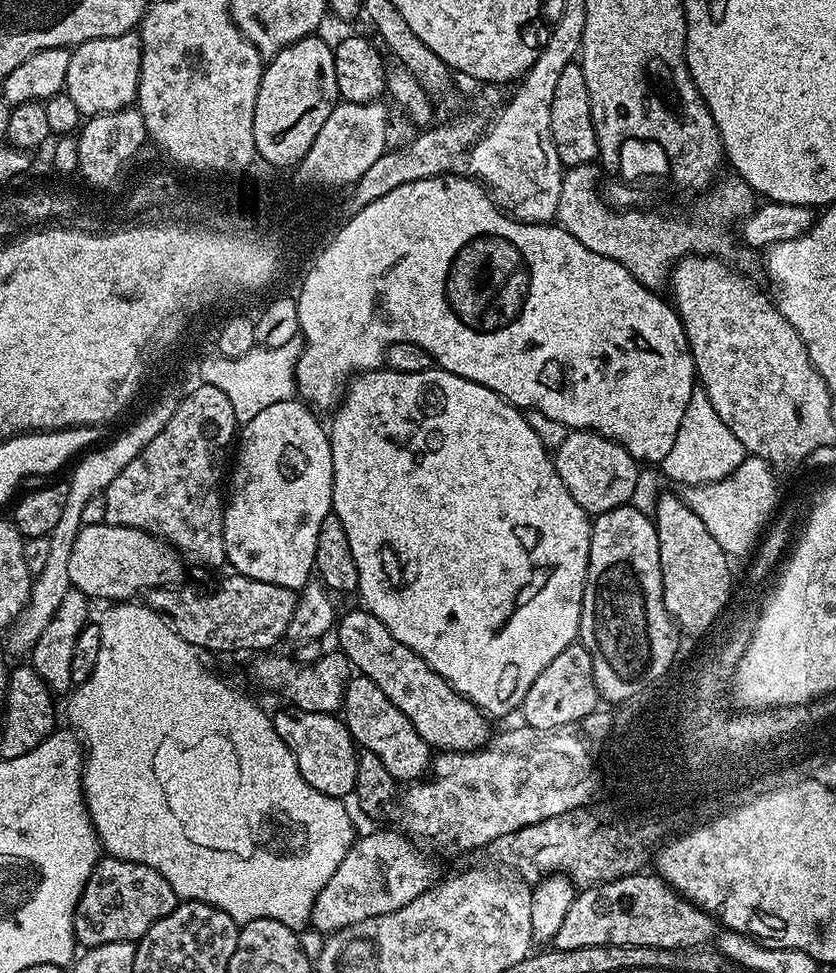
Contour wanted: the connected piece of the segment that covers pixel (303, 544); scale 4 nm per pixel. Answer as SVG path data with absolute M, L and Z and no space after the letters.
M293 398L288 401L275 402L274 405L268 406L266 409L259 411L257 415L254 416L250 421L246 421L242 424L242 427L238 432L238 443L234 448L234 463L230 468L230 480L232 476L232 493L227 493L226 503L224 506L224 555L226 557L227 563L230 565L233 564L235 571L242 576L249 576L250 578L254 578L258 582L270 582L274 586L282 586L283 588L290 588L293 590L299 590L304 587L305 584L309 583L313 579L314 569L316 566L316 547L318 546L318 530L322 530L322 522L326 517L330 515L332 512L332 442L330 439L330 432L327 427L324 428L320 425L320 420L316 416L317 413L313 411L311 407L305 401L299 398Z

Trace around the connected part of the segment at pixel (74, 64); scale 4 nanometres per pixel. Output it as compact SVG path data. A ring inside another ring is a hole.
M135 31L127 32L114 38L94 38L90 42L82 42L72 48L70 66L66 66L66 82L64 91L78 106L81 117L110 114L137 103L140 94L140 38Z

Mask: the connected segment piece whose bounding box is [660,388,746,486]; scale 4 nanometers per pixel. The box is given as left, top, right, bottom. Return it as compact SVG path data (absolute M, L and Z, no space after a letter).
M702 388L693 389L686 414L679 424L675 444L660 463L660 470L682 486L706 484L722 480L731 475L746 457L744 447L734 437L728 424L722 422L718 412L711 405L709 396Z

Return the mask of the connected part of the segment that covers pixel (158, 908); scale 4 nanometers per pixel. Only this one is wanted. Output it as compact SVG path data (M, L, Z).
M105 855L97 860L80 891L76 911L72 914L72 931L77 945L85 949L119 940L135 942L158 922L158 918L173 912L177 903L176 891L158 870L133 860Z

